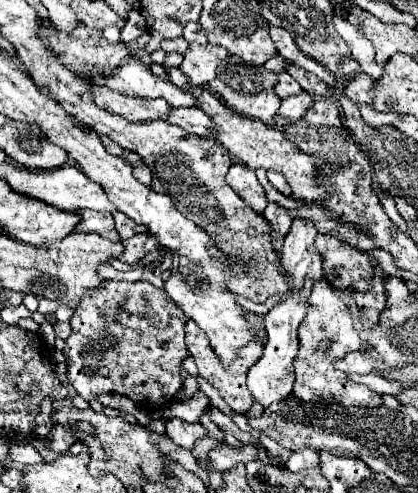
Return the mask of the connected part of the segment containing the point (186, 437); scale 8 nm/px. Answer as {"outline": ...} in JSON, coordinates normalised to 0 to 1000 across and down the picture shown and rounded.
{"outline":[[[404,850],[400,854],[400,882],[433,907],[462,911],[462,903],[495,882],[481,858],[447,858],[438,850]]]}

